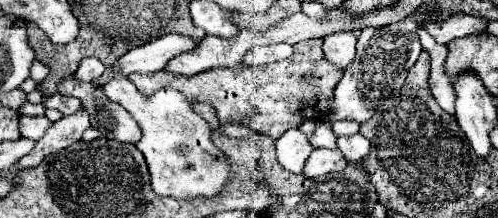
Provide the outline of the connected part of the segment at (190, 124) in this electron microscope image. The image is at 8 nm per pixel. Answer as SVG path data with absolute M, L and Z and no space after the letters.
M115 74L103 92L111 102L119 102L145 132L145 140L141 140L137 148L147 160L155 194L173 198L217 198L223 192L231 176L231 160L213 144L211 126L191 108L179 90L163 88L153 96L143 96L127 76Z

